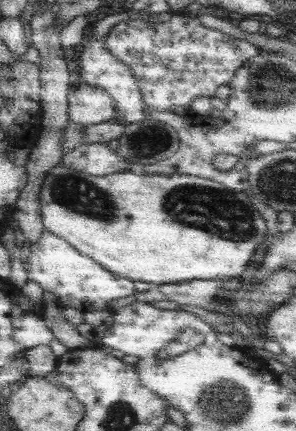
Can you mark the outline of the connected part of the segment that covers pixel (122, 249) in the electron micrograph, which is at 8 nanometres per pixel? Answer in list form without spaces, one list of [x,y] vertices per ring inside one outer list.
[[[61,163],[45,175],[41,209],[51,235],[65,239],[125,279],[155,285],[223,277],[237,281],[255,249],[269,235],[265,219],[245,193],[187,175],[165,177],[127,171],[95,177]]]

